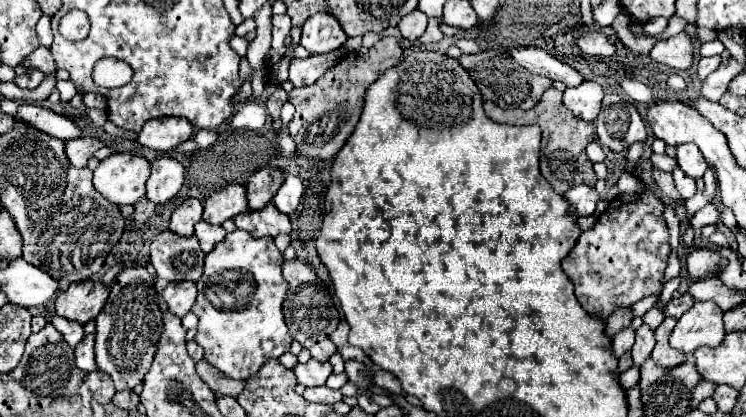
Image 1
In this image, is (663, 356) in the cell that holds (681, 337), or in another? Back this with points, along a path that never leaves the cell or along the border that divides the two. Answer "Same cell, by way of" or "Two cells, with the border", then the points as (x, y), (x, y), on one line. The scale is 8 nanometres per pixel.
Two cells, with the border (678, 319), (676, 327), (670, 334), (669, 343), (672, 348), (685, 352), (689, 359)

